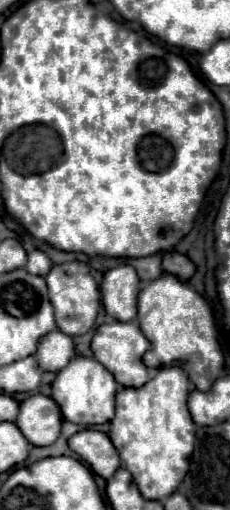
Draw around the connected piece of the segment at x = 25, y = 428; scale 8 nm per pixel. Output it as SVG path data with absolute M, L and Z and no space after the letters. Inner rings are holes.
M34 394L20 404L16 426L34 446L50 446L60 434L62 414L60 406L50 396Z

